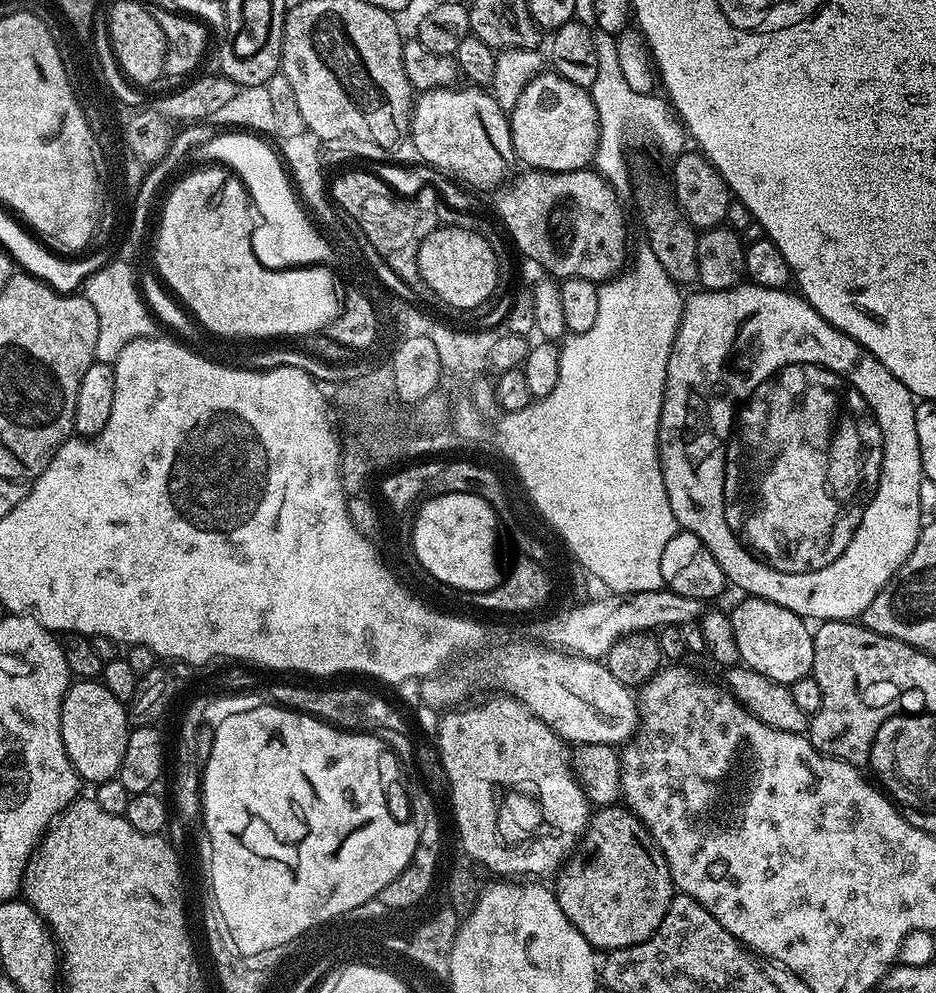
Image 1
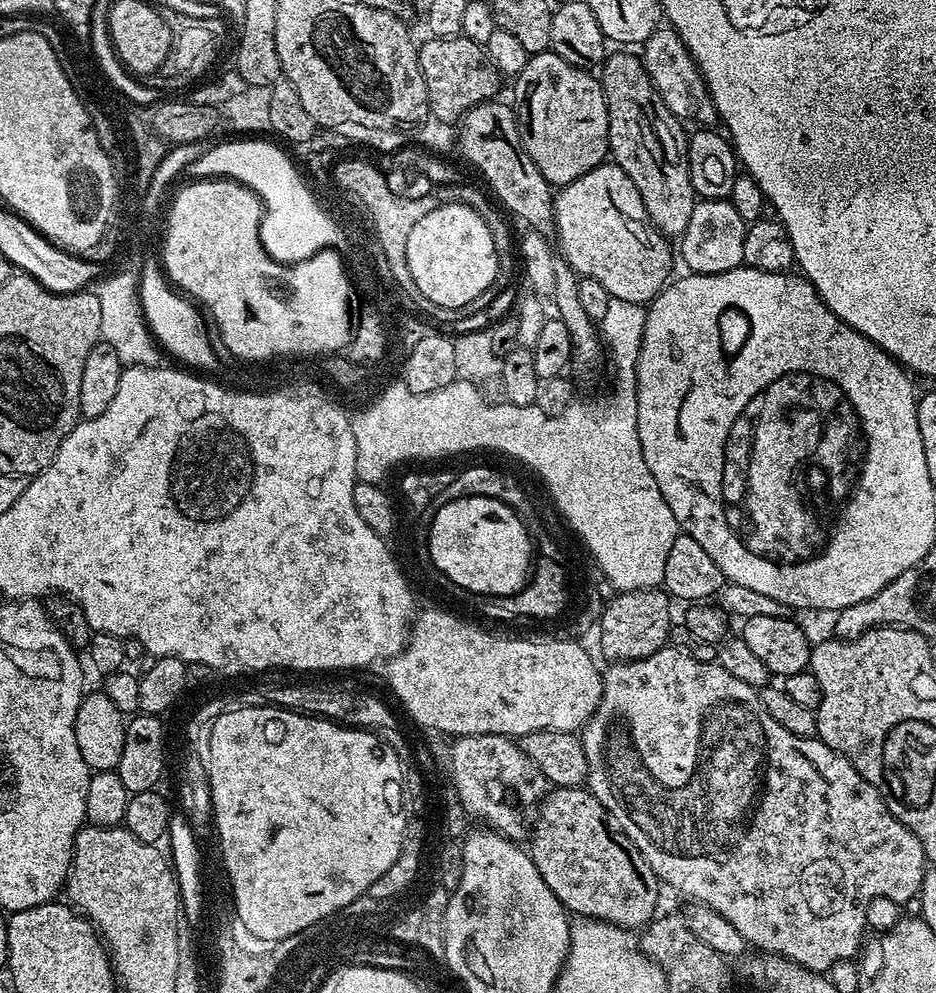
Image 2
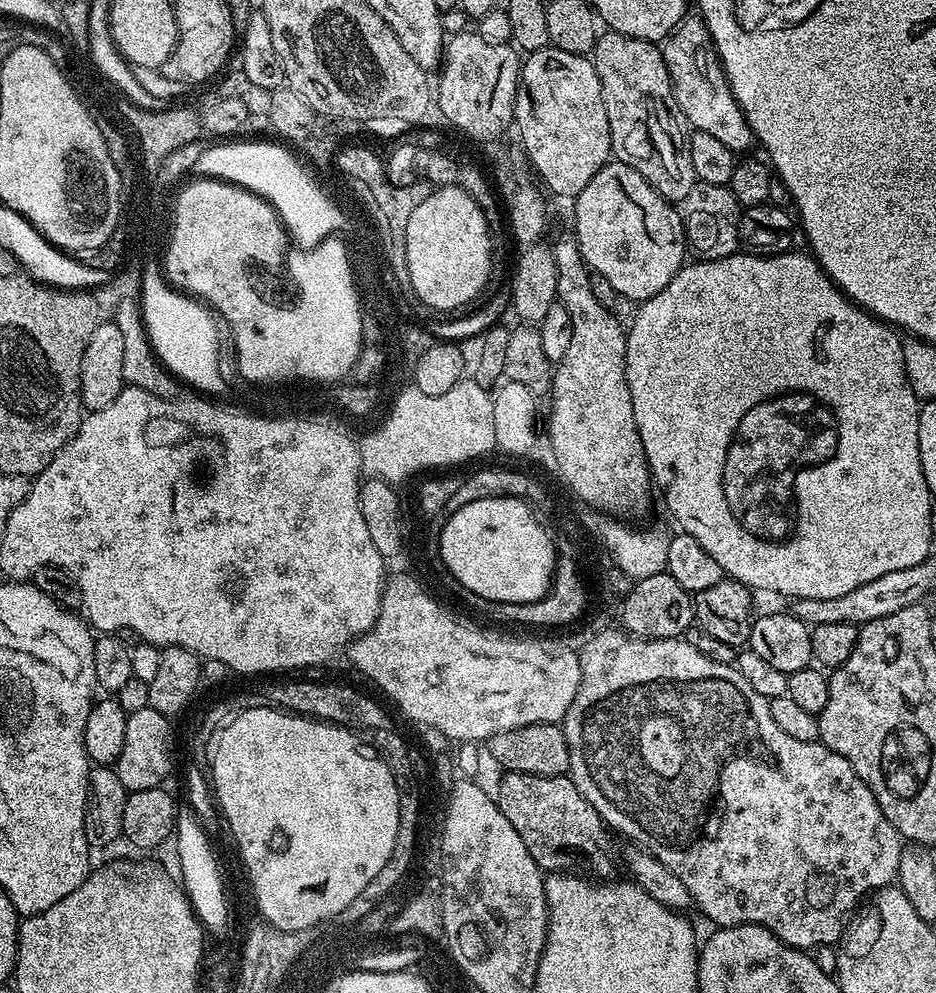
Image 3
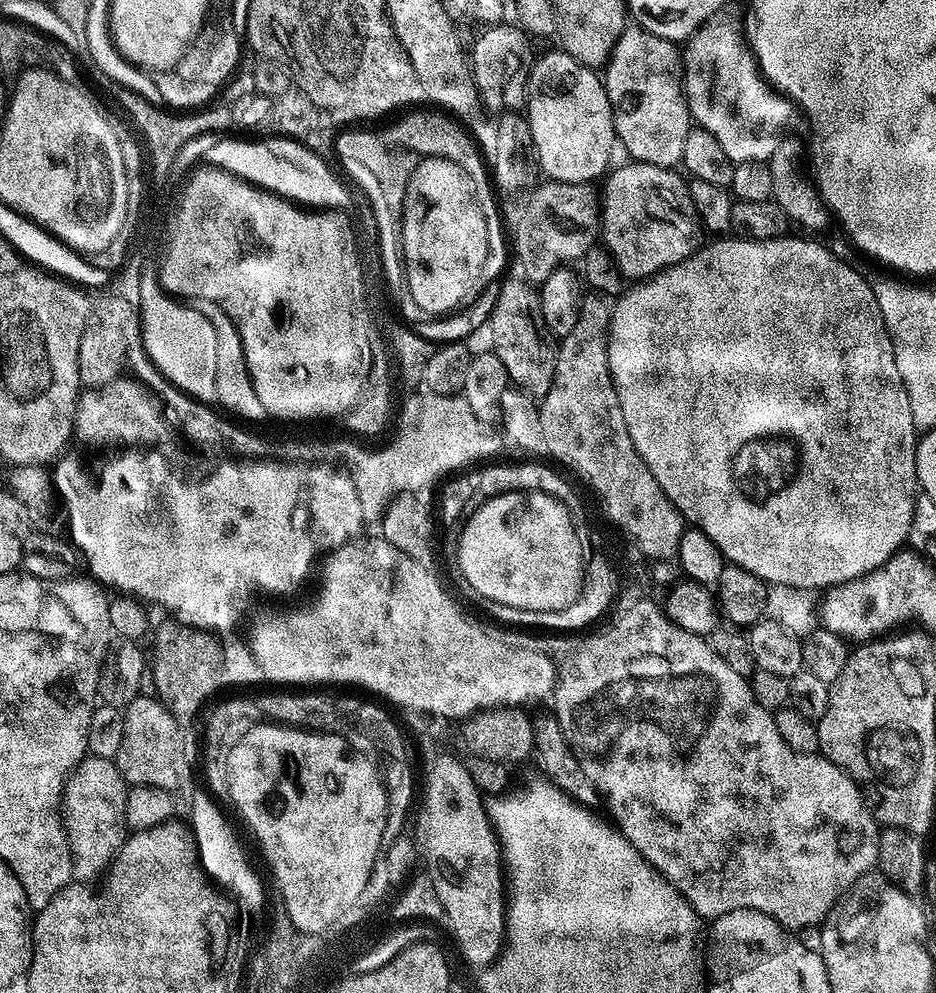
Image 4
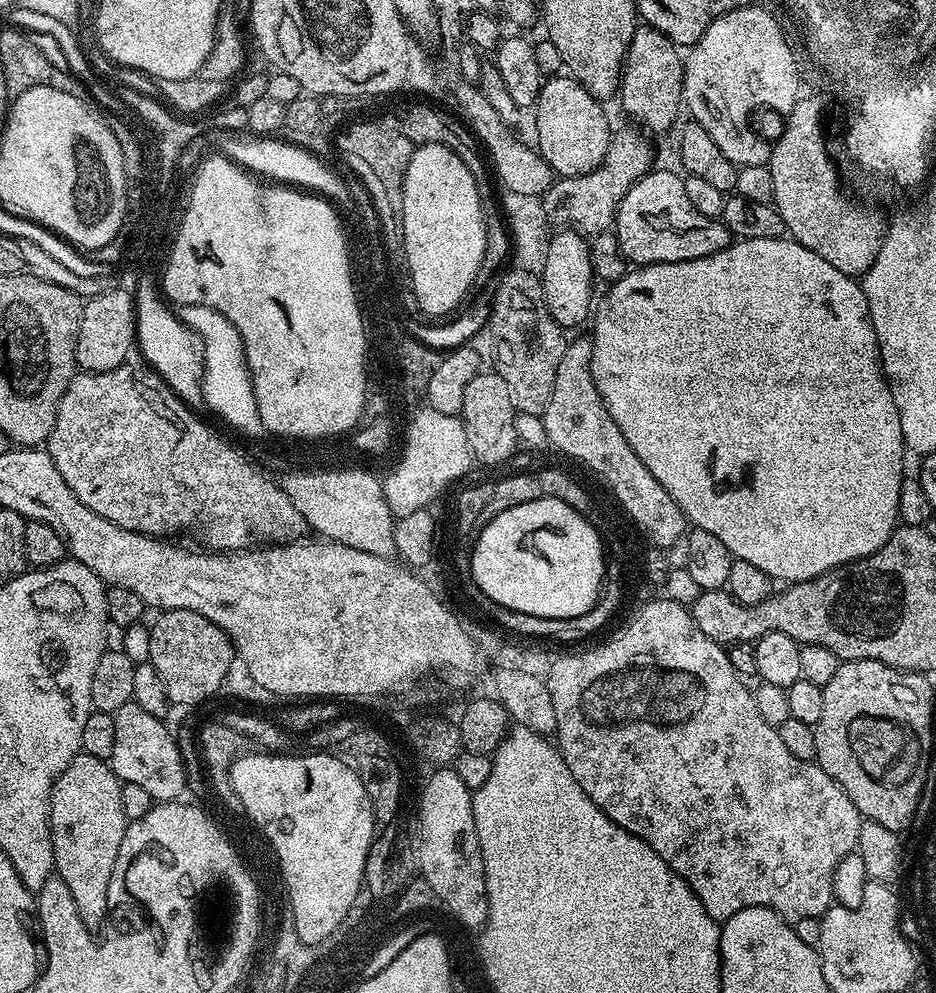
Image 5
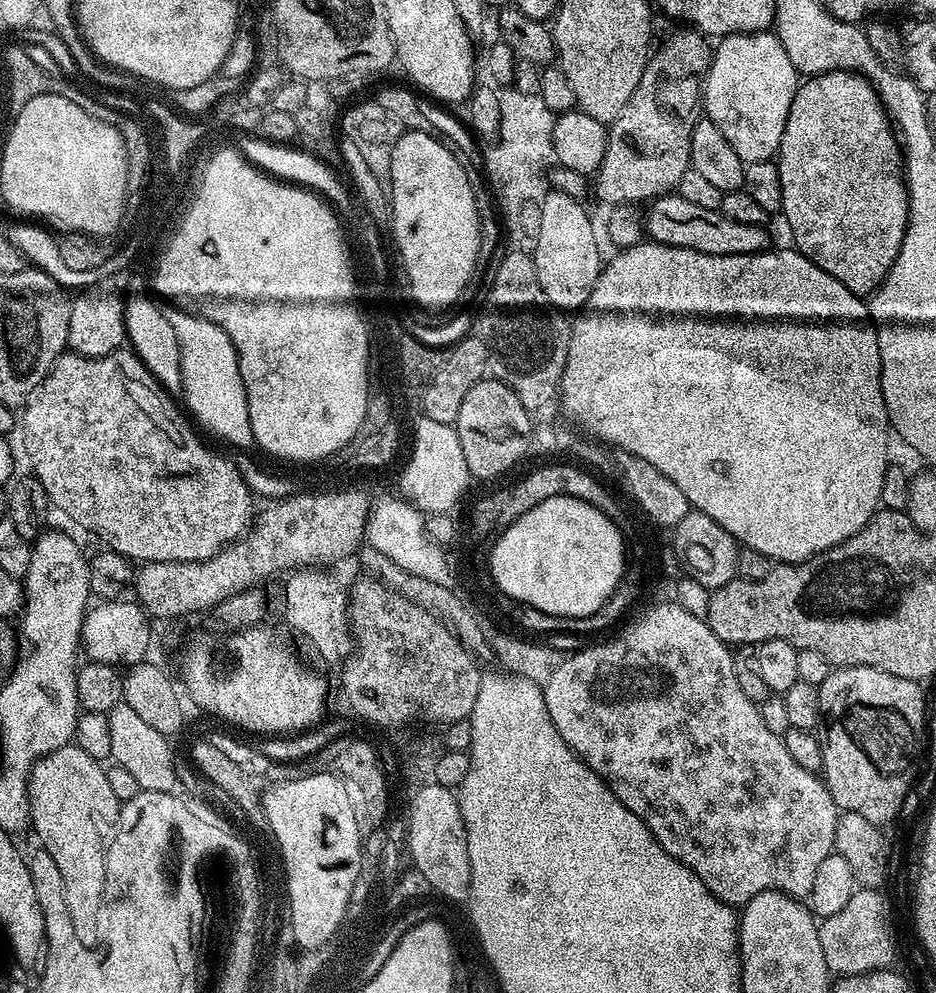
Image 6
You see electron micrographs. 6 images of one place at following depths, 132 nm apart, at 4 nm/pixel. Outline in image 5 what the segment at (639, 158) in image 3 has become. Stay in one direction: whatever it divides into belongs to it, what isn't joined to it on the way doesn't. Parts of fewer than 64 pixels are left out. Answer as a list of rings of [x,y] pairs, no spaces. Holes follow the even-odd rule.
[[[639,25],[624,60],[618,93],[621,106],[637,120],[635,123],[641,129],[649,133],[668,132],[672,123],[673,128],[677,123],[676,115],[682,112],[683,89],[684,64],[679,47],[656,28]]]

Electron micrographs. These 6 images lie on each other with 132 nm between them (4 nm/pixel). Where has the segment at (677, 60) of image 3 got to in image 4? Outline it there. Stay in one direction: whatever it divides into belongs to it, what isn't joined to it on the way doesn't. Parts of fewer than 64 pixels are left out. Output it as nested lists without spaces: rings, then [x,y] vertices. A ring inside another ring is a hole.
[[[721,10],[713,14],[683,45],[684,97],[688,99],[688,111],[691,112],[693,121],[699,127],[710,130],[714,138],[718,138],[722,150],[726,150],[726,155],[736,165],[755,160],[768,161],[774,150],[778,150],[778,141],[785,135],[784,127],[787,126],[792,112],[794,113],[794,108],[773,91],[760,75],[755,57],[742,37],[742,28],[739,28],[726,13],[727,11]]]

